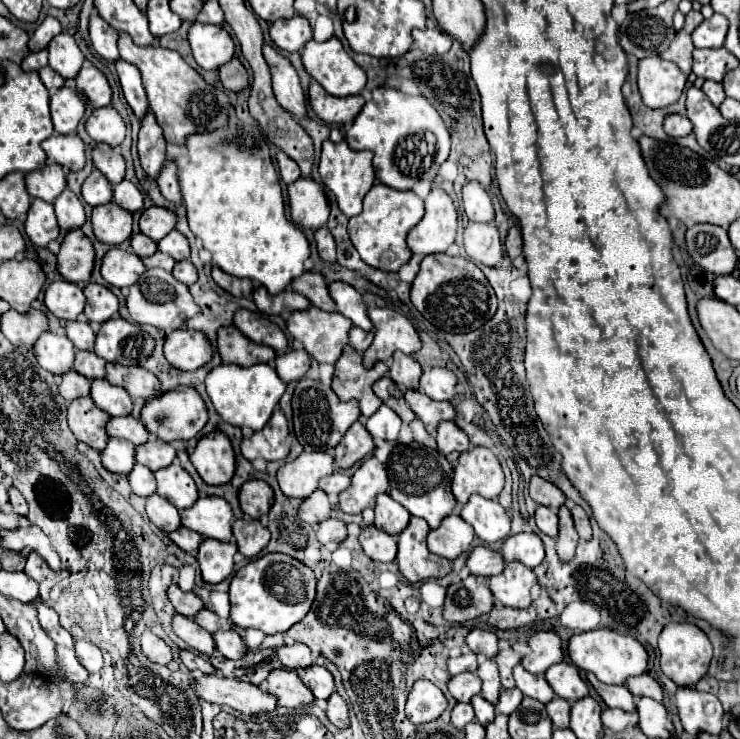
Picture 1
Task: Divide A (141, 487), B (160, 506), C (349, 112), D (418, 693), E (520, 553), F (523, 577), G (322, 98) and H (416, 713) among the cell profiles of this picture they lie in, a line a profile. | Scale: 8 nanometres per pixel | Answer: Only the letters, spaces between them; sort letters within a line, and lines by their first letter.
A
B
C G
D H
E
F

